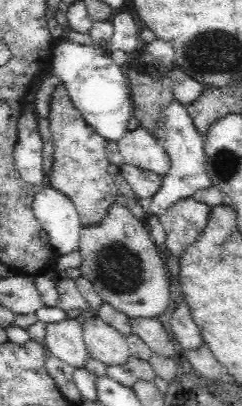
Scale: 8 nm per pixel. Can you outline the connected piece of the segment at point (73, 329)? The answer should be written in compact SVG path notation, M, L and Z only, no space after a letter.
M68 316L59 323L46 324L45 343L51 354L74 369L84 367L88 349L82 334L82 323L75 318Z

